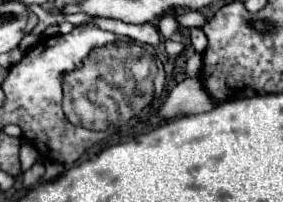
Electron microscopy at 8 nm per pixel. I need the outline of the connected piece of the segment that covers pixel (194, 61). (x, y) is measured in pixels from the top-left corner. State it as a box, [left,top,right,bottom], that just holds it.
[184,54,202,78]

